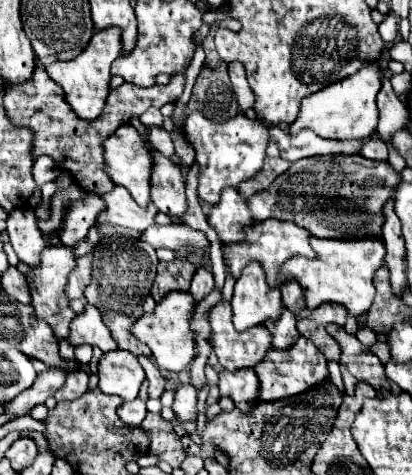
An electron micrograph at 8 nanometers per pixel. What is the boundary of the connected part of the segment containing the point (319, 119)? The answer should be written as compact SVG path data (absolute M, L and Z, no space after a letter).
M368 63L354 75L328 85L326 89L312 93L302 99L296 121L288 127L290 133L298 133L300 129L312 129L316 135L326 139L362 139L368 137L378 123L376 95L382 87L382 75L376 63Z

